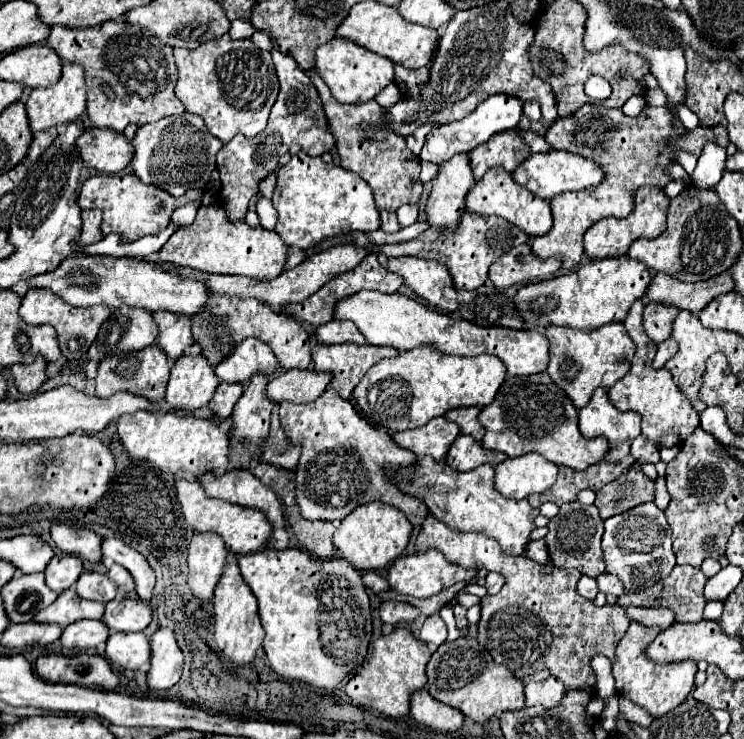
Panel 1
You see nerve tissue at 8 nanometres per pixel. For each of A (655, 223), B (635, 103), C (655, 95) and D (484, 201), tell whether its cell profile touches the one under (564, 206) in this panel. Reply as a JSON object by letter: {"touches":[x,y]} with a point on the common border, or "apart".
{"A":{"touches":[619,217]},"B":{"touches":[627,114]},"C":{"touches":[655,106]},"D":{"touches":[552,222]}}

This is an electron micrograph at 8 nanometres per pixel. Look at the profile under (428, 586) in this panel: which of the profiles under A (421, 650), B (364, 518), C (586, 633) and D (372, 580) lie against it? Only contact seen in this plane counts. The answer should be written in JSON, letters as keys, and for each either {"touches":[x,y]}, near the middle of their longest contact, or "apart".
{"A":"apart","B":{"touches":[394,561]},"C":{"touches":[447,558]},"D":{"touches":[387,581]}}

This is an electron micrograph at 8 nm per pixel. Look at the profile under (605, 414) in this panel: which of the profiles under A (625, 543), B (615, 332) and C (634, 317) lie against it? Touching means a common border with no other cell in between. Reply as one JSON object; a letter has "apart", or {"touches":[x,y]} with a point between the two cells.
{"A":"apart","B":{"touches":[592,395]},"C":{"touches":[625,411]}}

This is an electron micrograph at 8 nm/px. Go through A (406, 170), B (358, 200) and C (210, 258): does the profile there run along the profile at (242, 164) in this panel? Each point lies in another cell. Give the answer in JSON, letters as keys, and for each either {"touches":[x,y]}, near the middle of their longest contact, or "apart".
{"A":{"touches":[323,109]},"B":{"touches":[309,154]},"C":{"touches":[227,212]}}

